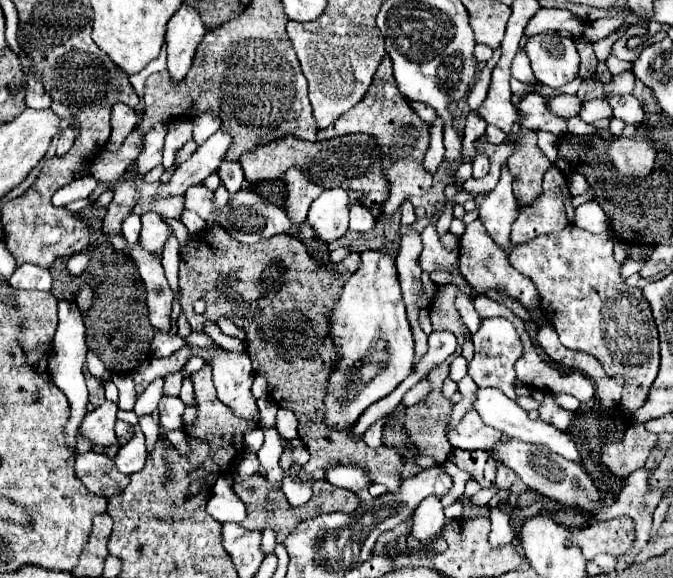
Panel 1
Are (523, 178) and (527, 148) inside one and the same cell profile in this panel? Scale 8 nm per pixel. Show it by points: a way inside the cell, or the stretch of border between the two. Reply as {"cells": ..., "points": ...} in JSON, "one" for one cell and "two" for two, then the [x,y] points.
{"cells":"one","points":[[527,163]]}

